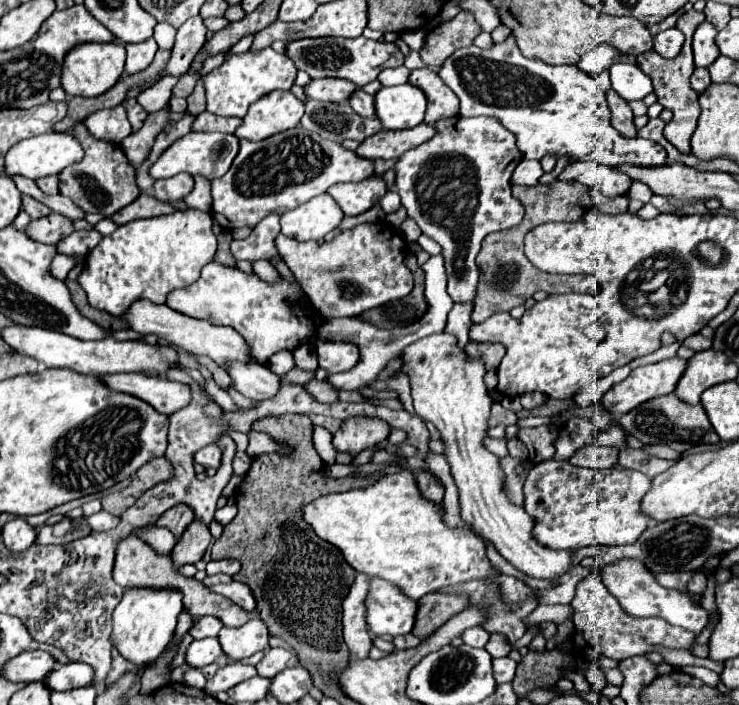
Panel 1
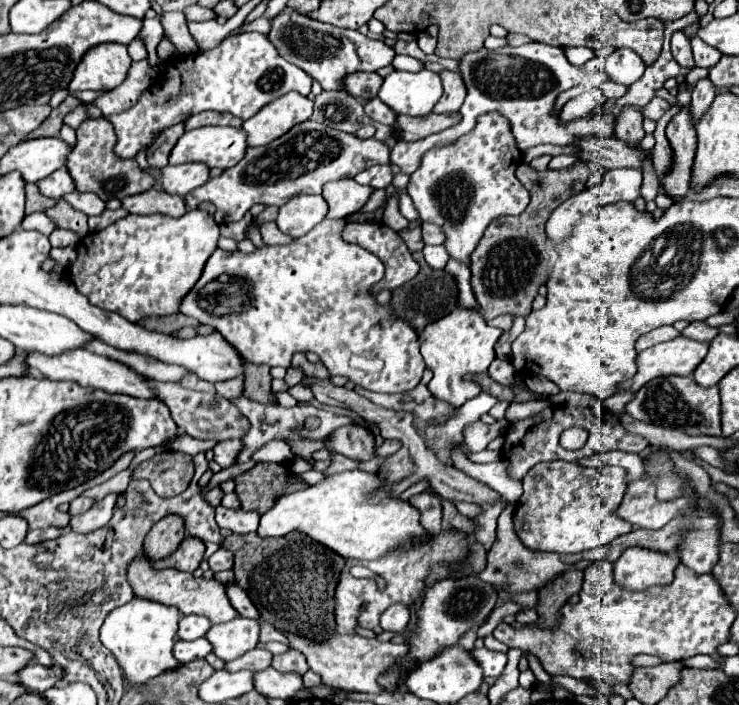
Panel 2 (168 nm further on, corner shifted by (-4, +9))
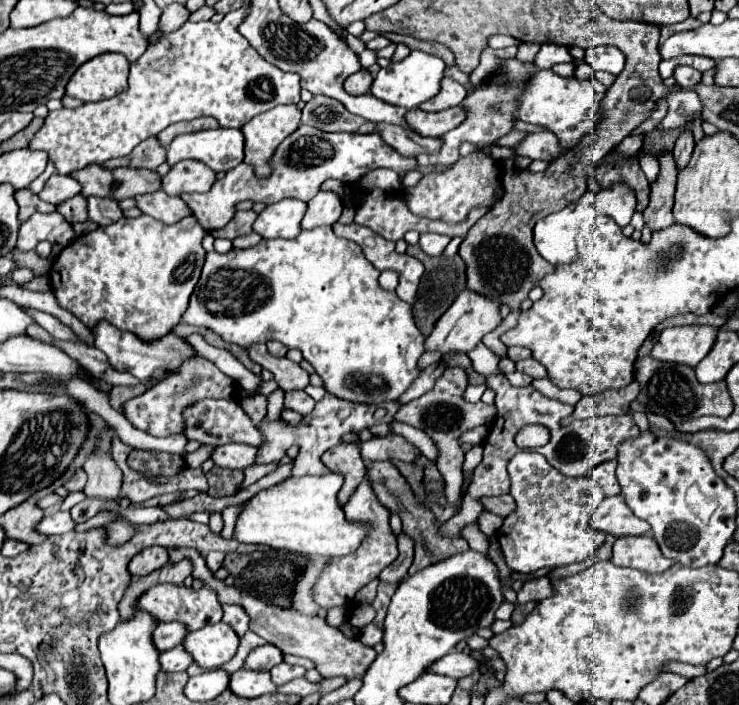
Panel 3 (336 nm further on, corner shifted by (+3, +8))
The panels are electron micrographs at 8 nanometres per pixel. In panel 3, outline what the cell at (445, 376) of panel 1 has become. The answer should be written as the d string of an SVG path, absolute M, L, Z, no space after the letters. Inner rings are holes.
M465 289L463 293L459 293L459 297L455 297L453 305L437 321L431 337L425 339L425 349L427 351L437 349L441 353L449 353L449 351L469 353L483 339L483 335L489 333L489 331L493 331L499 323L501 323L499 303L491 301L489 297L483 297L483 295L475 293L471 289Z

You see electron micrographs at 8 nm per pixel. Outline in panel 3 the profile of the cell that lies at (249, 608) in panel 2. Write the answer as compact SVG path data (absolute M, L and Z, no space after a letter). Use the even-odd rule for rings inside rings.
M223 605L223 623L231 625L231 629L235 629L235 633L239 637L243 637L247 633L247 627L249 627L249 617L237 605Z

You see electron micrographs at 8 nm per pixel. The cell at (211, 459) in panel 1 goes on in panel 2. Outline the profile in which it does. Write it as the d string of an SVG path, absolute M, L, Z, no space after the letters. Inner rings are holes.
M224 440L224 442L218 442L212 450L214 450L214 460L222 466L222 468L228 468L234 464L238 452L242 448L242 440Z

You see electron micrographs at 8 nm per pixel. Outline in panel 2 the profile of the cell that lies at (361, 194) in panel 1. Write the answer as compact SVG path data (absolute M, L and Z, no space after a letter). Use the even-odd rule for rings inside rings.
M342 178L324 184L324 200L328 202L328 218L346 218L348 214L358 212L368 198L372 196L374 188L358 184L352 178Z

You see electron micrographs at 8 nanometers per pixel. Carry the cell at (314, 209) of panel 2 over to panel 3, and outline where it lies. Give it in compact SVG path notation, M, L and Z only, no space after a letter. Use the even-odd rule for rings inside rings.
M283 199L265 207L253 223L253 231L263 239L293 239L301 231L301 219L307 203L299 199Z

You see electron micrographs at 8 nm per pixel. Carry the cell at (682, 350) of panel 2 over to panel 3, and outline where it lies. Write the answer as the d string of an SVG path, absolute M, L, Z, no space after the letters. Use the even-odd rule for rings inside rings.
M683 325L663 329L651 355L659 361L695 367L713 347L719 329L711 325Z

